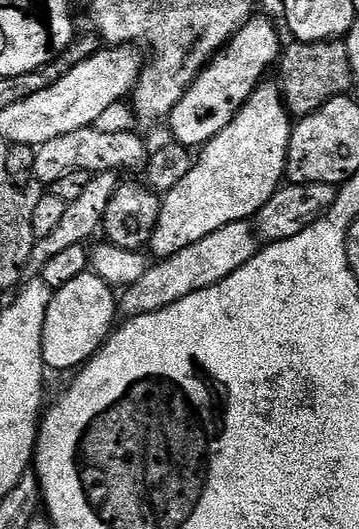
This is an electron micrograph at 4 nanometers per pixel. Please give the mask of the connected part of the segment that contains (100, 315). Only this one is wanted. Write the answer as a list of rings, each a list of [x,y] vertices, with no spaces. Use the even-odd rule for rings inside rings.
[[[91,270],[54,289],[43,331],[43,363],[48,369],[70,373],[86,364],[102,348],[116,323],[117,296],[114,294],[113,288]]]

